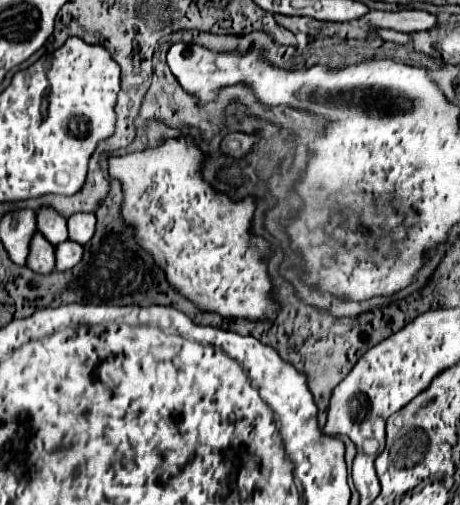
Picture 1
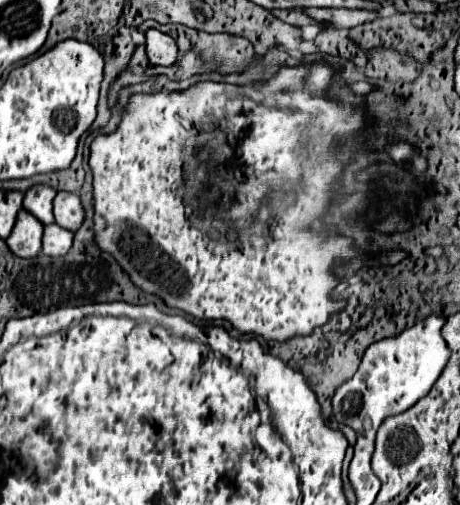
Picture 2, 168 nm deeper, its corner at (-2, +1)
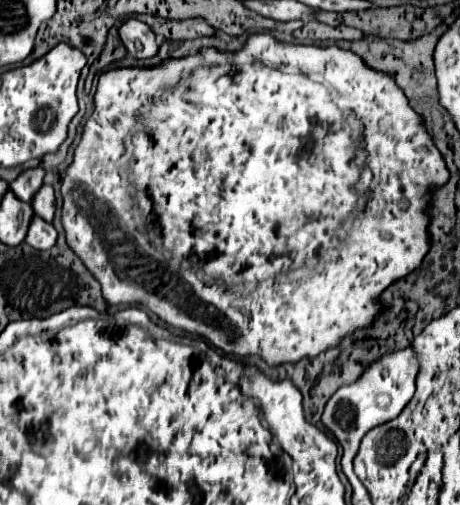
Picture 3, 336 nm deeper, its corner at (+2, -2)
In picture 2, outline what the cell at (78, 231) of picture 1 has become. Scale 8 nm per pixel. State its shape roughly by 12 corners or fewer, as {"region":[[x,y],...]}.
{"region":[[58,191],[54,219],[68,231],[78,231],[84,207],[76,193]]}

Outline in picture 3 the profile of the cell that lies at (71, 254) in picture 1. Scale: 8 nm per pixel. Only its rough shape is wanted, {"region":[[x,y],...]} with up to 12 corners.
{"region":[[34,214],[24,242],[36,250],[56,244],[56,230]]}

